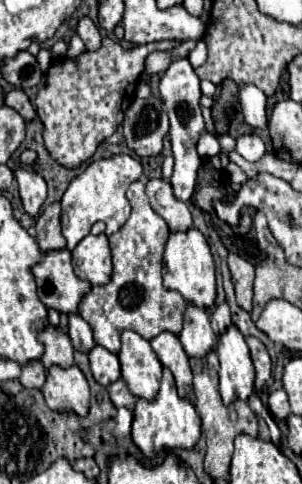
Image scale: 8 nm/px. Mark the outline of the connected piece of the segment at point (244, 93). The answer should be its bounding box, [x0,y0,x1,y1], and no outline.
[238,86,268,128]

